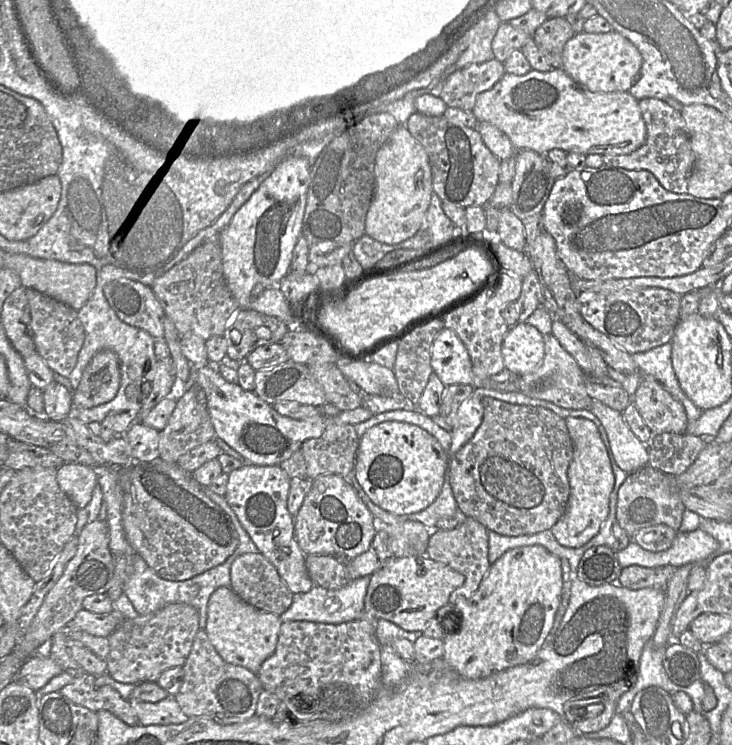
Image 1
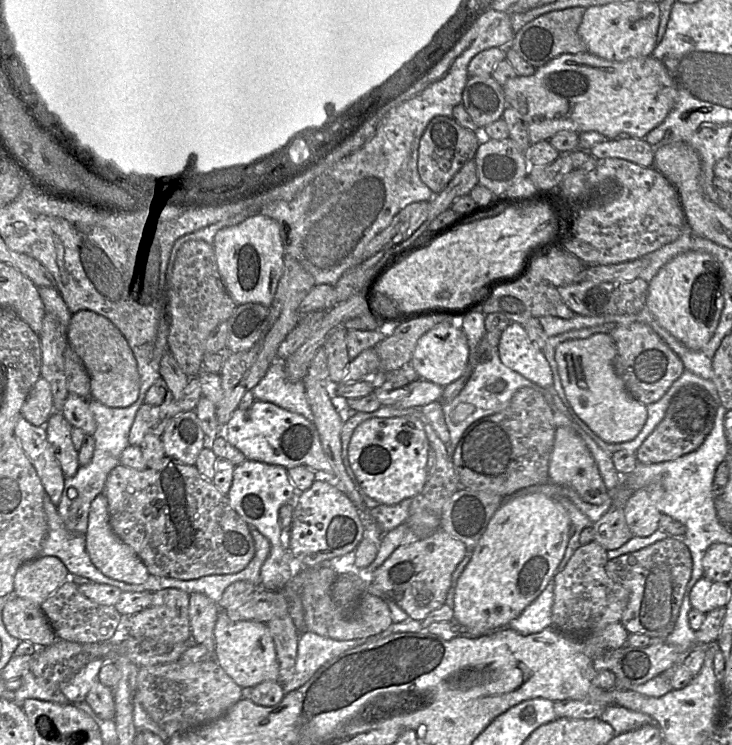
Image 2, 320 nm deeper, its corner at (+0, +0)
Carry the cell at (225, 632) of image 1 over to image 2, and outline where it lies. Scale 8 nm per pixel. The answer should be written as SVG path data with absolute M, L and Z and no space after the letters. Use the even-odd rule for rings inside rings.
M224 610L219 611L214 626L214 658L222 669L241 687L248 688L264 682L277 682L279 664L272 635L266 623L232 621Z

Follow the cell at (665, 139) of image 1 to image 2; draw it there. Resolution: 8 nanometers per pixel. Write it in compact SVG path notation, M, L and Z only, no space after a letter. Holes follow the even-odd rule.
M617 138L593 146L589 153L596 159L624 159L642 167L653 167L654 147L641 138Z

